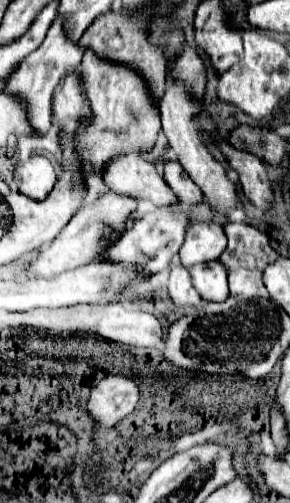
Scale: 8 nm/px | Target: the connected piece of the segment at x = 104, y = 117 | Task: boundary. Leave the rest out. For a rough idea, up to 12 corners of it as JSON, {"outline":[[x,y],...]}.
{"outline":[[90,48],[80,72],[94,116],[76,130],[80,164],[158,142],[146,80]]}

